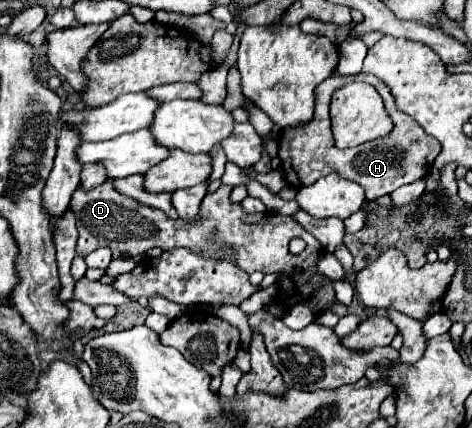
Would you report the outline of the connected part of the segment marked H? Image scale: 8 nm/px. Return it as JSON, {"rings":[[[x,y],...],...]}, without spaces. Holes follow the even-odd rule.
{"rings":[[[360,73],[360,75],[354,75],[354,77],[332,75],[316,87],[314,103],[316,103],[316,107],[314,107],[312,121],[298,127],[298,129],[284,129],[280,133],[280,139],[278,139],[278,157],[282,161],[282,173],[284,173],[286,183],[292,185],[294,189],[312,185],[328,173],[340,173],[344,179],[352,179],[358,185],[362,185],[364,191],[366,191],[366,199],[374,201],[378,197],[390,195],[392,191],[396,191],[402,185],[414,183],[416,179],[428,175],[432,165],[434,165],[434,159],[440,153],[438,141],[434,137],[428,137],[424,133],[424,129],[420,129],[420,125],[416,125],[416,121],[412,121],[412,117],[408,117],[406,113],[400,113],[396,109],[396,103],[394,103],[390,89],[376,75],[370,75],[370,73]],[[348,81],[366,81],[366,83],[376,87],[380,97],[384,99],[386,111],[390,113],[390,117],[394,121],[394,129],[388,137],[368,141],[368,143],[354,147],[354,149],[342,149],[340,151],[340,149],[336,149],[334,139],[332,139],[328,109],[330,109],[332,93]]]}

